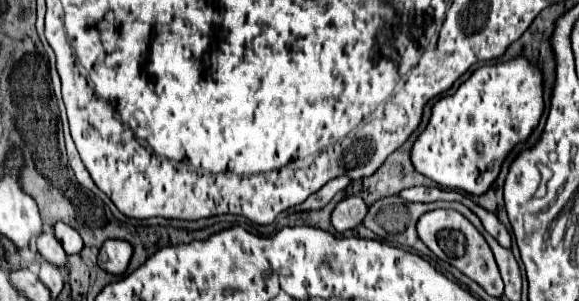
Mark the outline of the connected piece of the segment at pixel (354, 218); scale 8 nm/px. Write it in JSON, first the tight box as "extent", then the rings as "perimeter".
{"extent":[331,197,369,233],"perimeter":[[[347,197],[343,199],[333,215],[331,215],[331,223],[333,227],[339,231],[339,233],[345,233],[345,231],[351,231],[355,227],[361,225],[361,221],[365,219],[365,213],[369,211],[369,207],[365,205],[365,201],[361,201],[361,197]]]}

